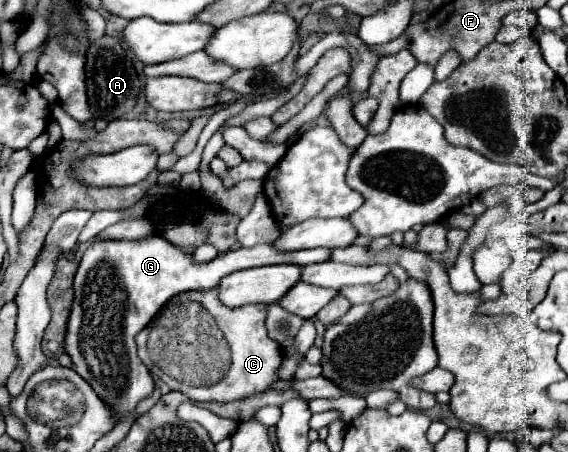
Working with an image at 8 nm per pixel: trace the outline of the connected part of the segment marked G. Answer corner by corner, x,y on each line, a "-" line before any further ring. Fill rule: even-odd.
162,236
142,240
96,240
84,252
74,278
74,304
68,320
64,350
74,362
74,370
108,402
118,420
132,414
136,404
154,390
148,368
136,354
134,336
148,326
156,312
180,292
210,290
232,272
268,264
308,266
330,260
330,250
276,250
272,244
254,248
236,248
216,256
210,262
196,262

